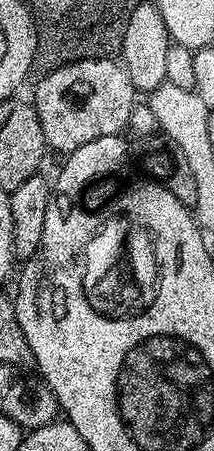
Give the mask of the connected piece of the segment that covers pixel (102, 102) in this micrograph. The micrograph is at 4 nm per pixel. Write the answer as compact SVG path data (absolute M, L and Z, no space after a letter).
M111 57L79 59L76 63L64 63L61 67L48 70L46 74L35 87L33 106L41 121L41 133L45 133L45 141L52 152L70 153L81 149L81 145L89 145L89 141L97 141L97 137L123 135L128 130L130 114L137 104L137 92L122 62Z

